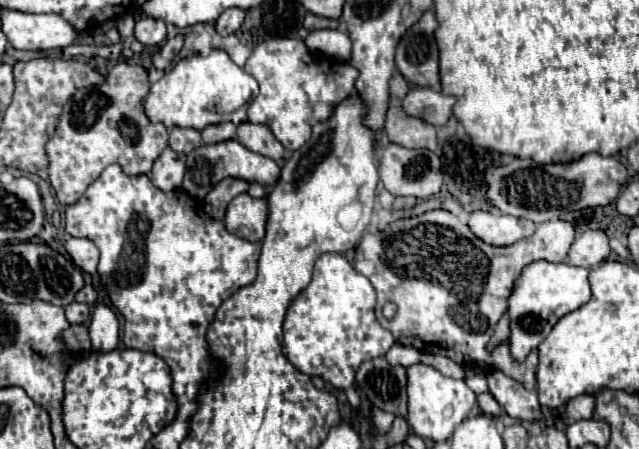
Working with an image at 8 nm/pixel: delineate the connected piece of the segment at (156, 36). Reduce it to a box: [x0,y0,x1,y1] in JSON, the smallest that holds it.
[134,16,166,46]

